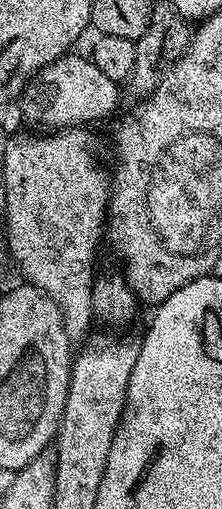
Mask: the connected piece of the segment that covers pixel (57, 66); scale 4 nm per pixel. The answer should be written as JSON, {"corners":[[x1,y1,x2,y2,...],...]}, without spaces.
{"corners":[[67,54,61,56,59,60,52,61,48,66,44,66,26,86,24,101,26,108,30,111,30,116,34,120,39,120,46,130,61,130,63,128,76,128,79,126,90,126,93,120,102,120,118,108,118,88,119,85,108,74,102,73,96,67,93,59,82,56]]}

